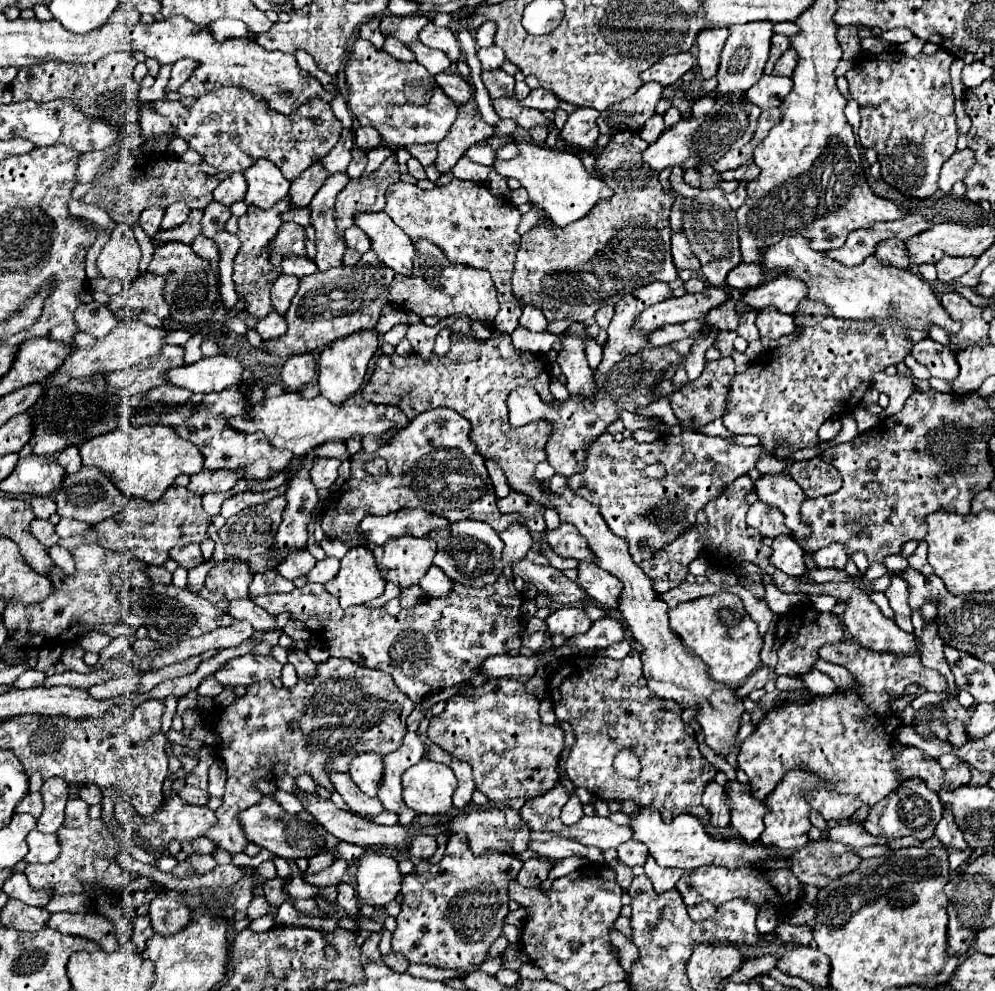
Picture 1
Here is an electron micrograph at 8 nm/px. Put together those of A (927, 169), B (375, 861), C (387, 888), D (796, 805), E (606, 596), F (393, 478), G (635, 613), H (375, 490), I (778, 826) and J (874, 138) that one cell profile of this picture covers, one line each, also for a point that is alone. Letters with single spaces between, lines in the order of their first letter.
A J
B C
D I
E
F H
G

